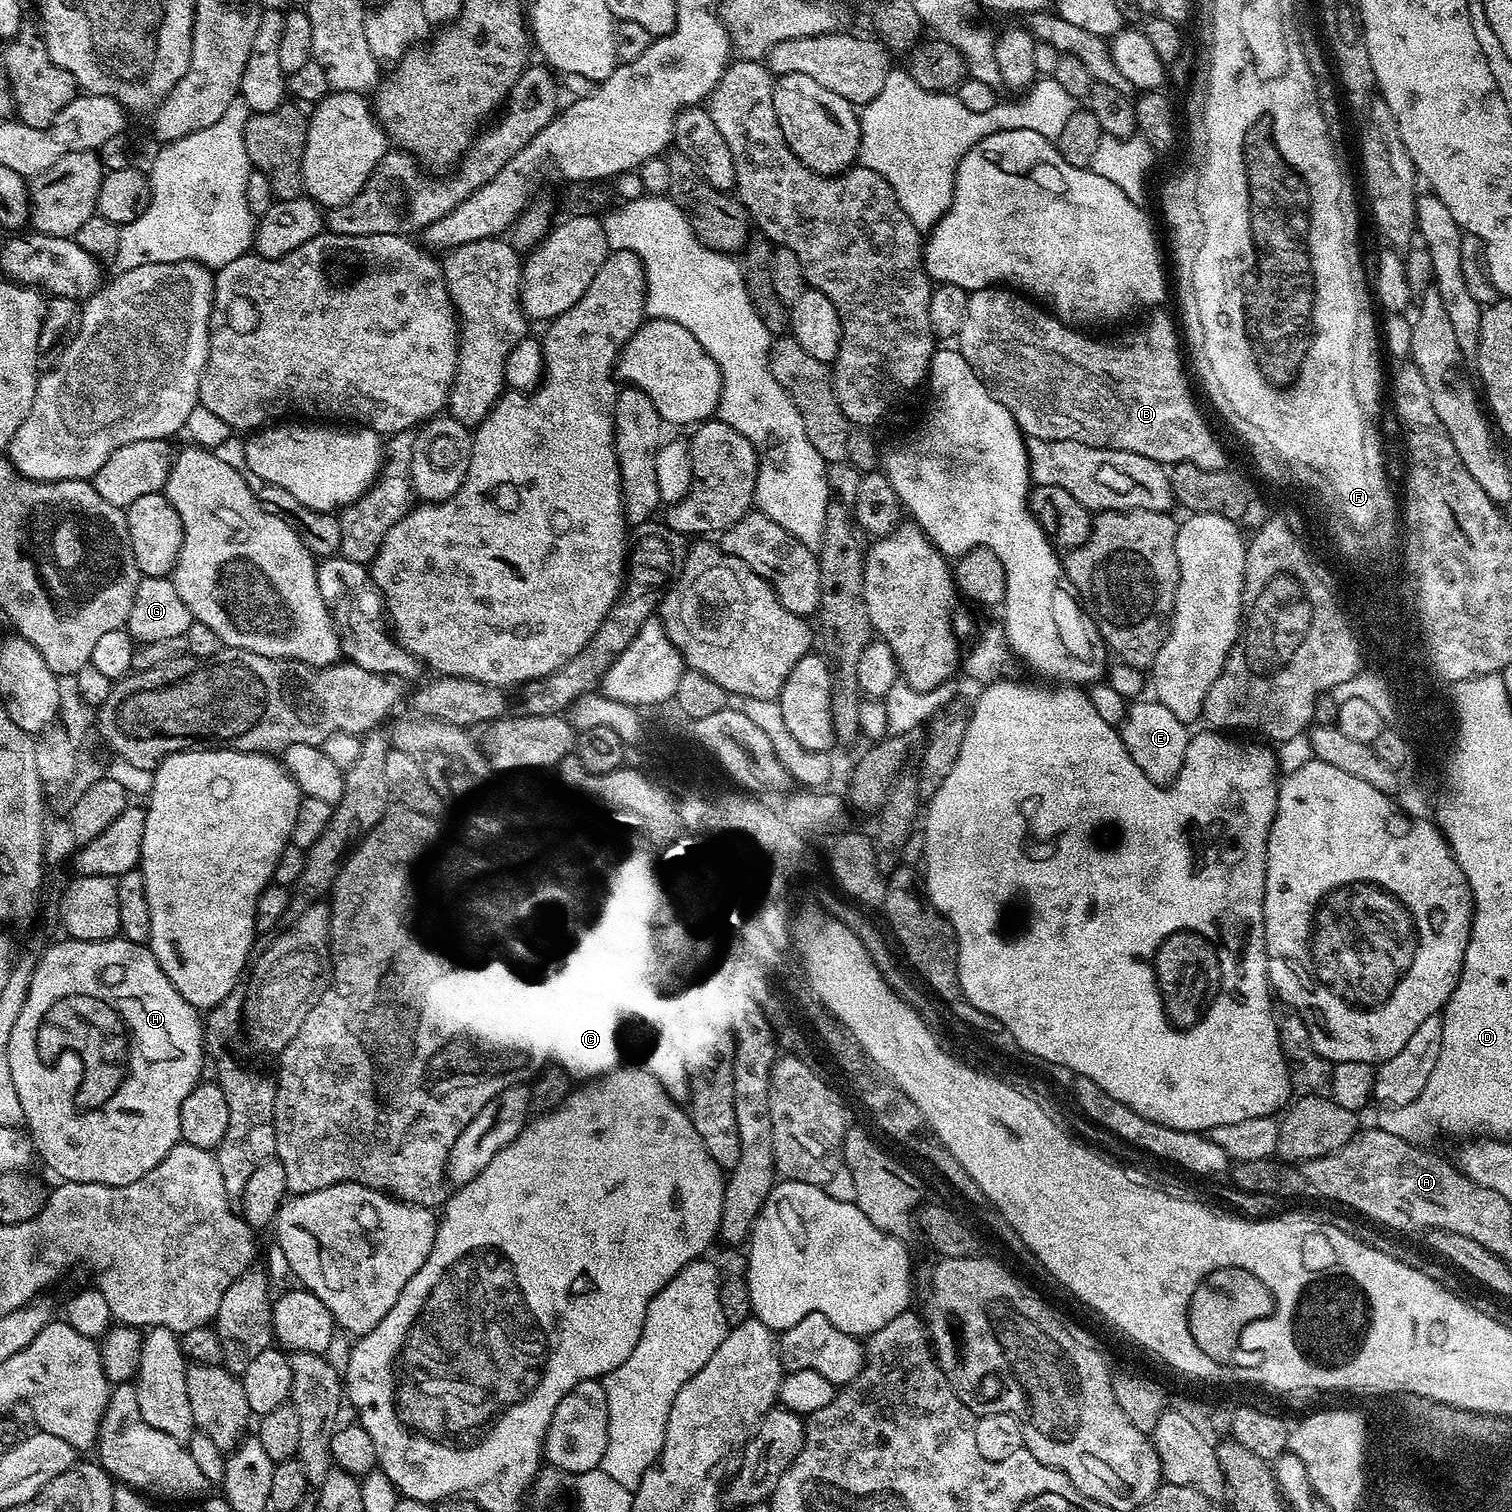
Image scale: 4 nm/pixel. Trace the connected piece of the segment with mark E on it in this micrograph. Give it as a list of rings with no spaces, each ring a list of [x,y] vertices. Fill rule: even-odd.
[[[1155,698],[1133,699],[1127,705],[1127,712],[1124,720],[1118,725],[1118,731],[1126,750],[1132,755],[1134,762],[1138,762],[1142,774],[1146,778],[1150,778],[1150,782],[1167,786],[1178,778],[1178,774],[1182,770],[1182,762],[1186,758],[1190,728],[1178,718],[1174,718],[1174,714],[1170,714],[1170,710],[1166,710],[1166,706],[1159,704]]]

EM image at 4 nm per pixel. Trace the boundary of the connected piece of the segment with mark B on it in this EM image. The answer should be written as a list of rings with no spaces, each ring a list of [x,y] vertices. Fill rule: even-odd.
[[[993,286],[990,288],[978,288],[975,289],[968,297],[968,305],[966,306],[965,312],[965,320],[962,322],[962,326],[960,328],[960,332],[958,335],[958,351],[963,354],[966,358],[966,362],[971,366],[971,368],[980,375],[980,379],[984,381],[988,386],[989,392],[992,393],[993,396],[996,397],[998,402],[1002,402],[1002,406],[1006,406],[1006,410],[1010,410],[1010,414],[1014,418],[1014,422],[1018,425],[1021,432],[1024,433],[1025,437],[1034,439],[1034,440],[1073,440],[1074,442],[1082,442],[1083,444],[1089,444],[1091,448],[1109,448],[1110,450],[1126,450],[1127,452],[1133,452],[1134,454],[1142,454],[1146,458],[1150,458],[1151,460],[1157,460],[1158,463],[1163,464],[1165,466],[1171,466],[1174,464],[1181,464],[1182,462],[1190,462],[1194,466],[1198,466],[1202,470],[1224,470],[1229,467],[1228,464],[1228,456],[1224,453],[1224,448],[1220,445],[1220,440],[1218,437],[1212,433],[1212,428],[1210,425],[1204,421],[1204,416],[1200,413],[1200,408],[1196,405],[1196,400],[1192,397],[1192,388],[1188,385],[1188,376],[1184,373],[1184,356],[1180,353],[1180,344],[1182,348],[1182,336],[1178,331],[1178,324],[1175,319],[1171,320],[1170,317],[1167,316],[1166,313],[1157,311],[1155,314],[1157,316],[1152,316],[1148,321],[1145,322],[1144,325],[1141,326],[1137,332],[1132,332],[1129,336],[1124,336],[1121,340],[1095,340],[1095,335],[1085,334],[1083,331],[1077,330],[1067,324],[1063,324],[1062,321],[1056,316],[1052,315],[1051,312],[1045,310],[1039,303],[1033,302],[1029,297],[1021,294],[1016,290],[1009,290],[1004,286]]]

